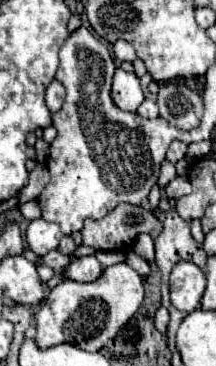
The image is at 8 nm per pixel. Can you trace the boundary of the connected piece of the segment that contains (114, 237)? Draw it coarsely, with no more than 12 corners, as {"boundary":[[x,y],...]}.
{"boundary":[[118,204],[84,220],[82,244],[122,252],[162,222],[142,206]]}

